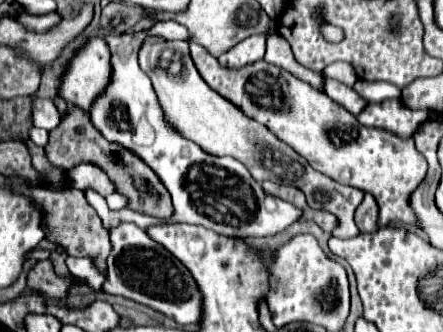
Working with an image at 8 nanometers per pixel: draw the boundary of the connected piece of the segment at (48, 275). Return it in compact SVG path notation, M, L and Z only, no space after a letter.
M49 260L39 261L37 266L29 272L29 278L27 278L29 288L33 288L37 292L43 292L43 296L47 296L51 300L67 298L67 290L73 286L73 282L85 284L83 280L79 280L75 276L69 276L69 278L57 276Z

